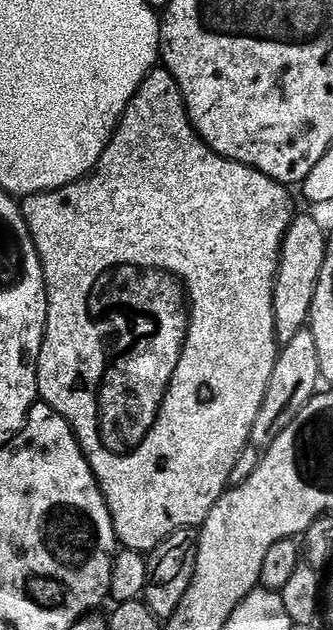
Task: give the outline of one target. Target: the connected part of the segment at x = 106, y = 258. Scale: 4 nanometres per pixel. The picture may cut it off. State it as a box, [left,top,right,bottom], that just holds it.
[21,68,296,552]

